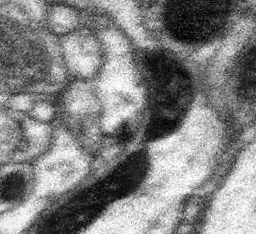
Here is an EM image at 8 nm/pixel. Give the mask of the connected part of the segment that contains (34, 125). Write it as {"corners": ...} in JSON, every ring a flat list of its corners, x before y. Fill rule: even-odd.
{"corners":[[30,114,20,121,24,140,24,159,33,162,36,157,42,156,53,141,54,124,42,122]]}

